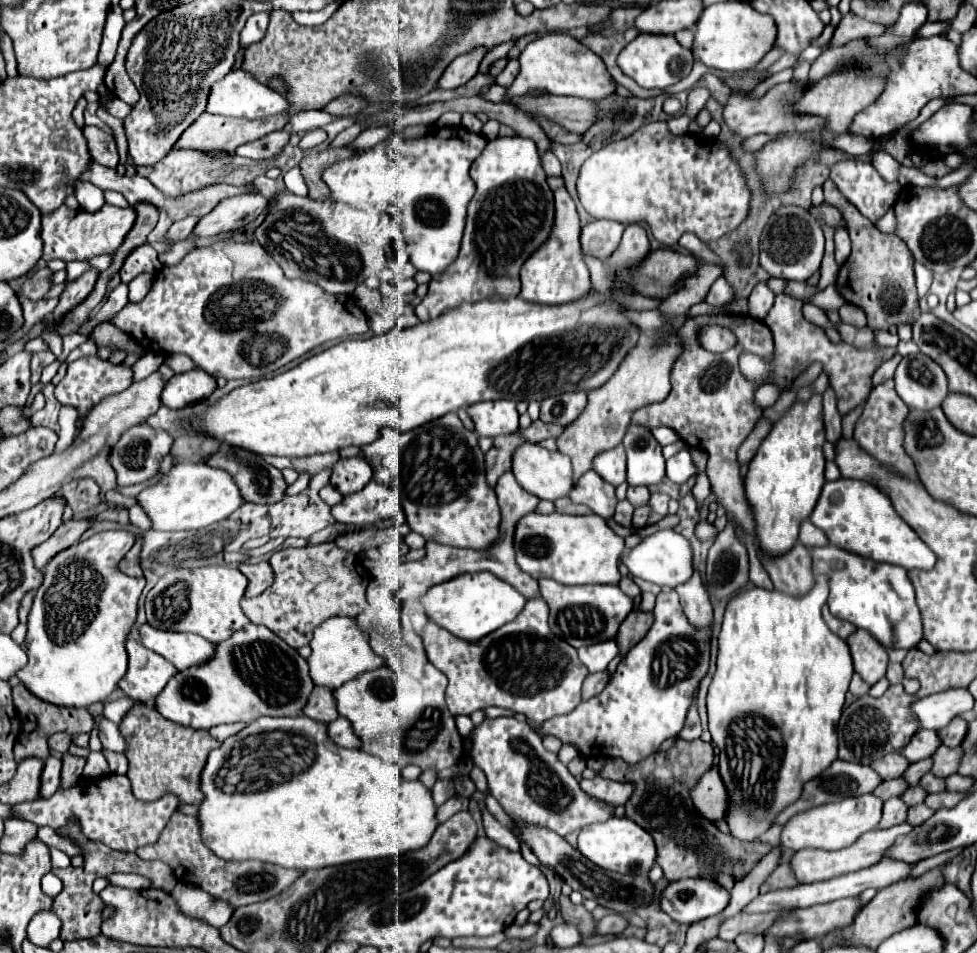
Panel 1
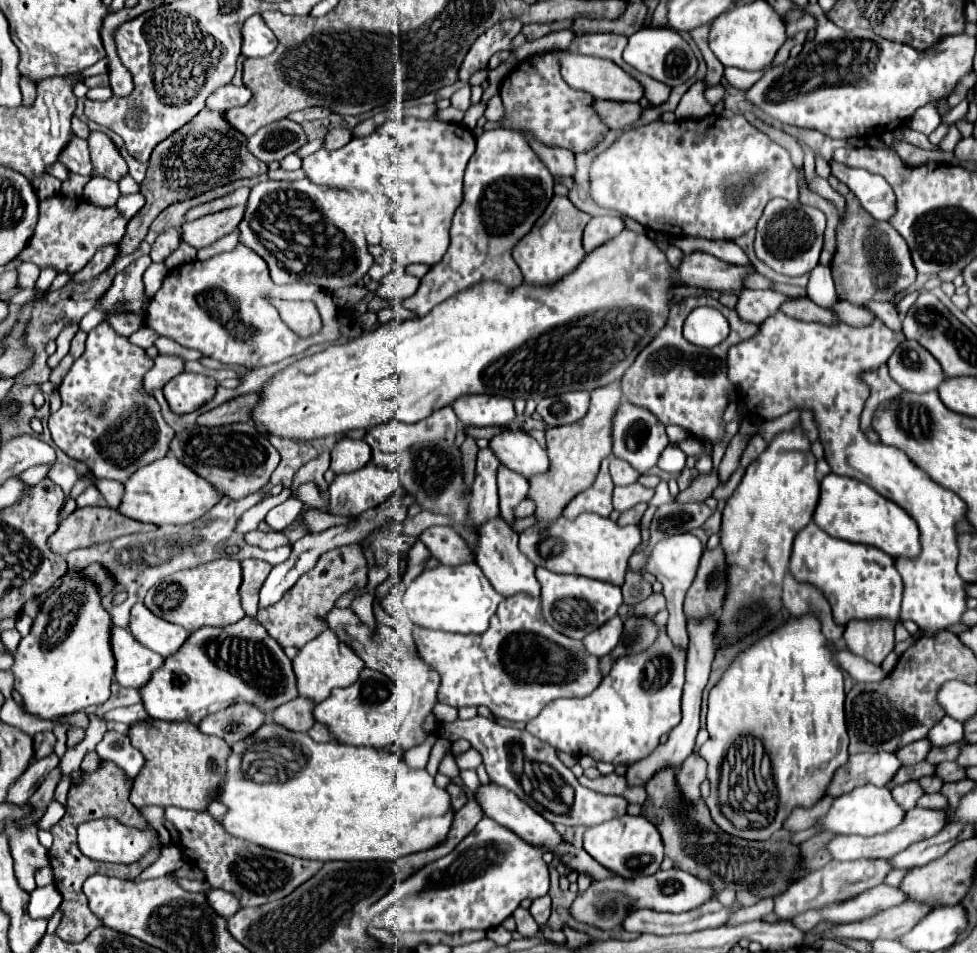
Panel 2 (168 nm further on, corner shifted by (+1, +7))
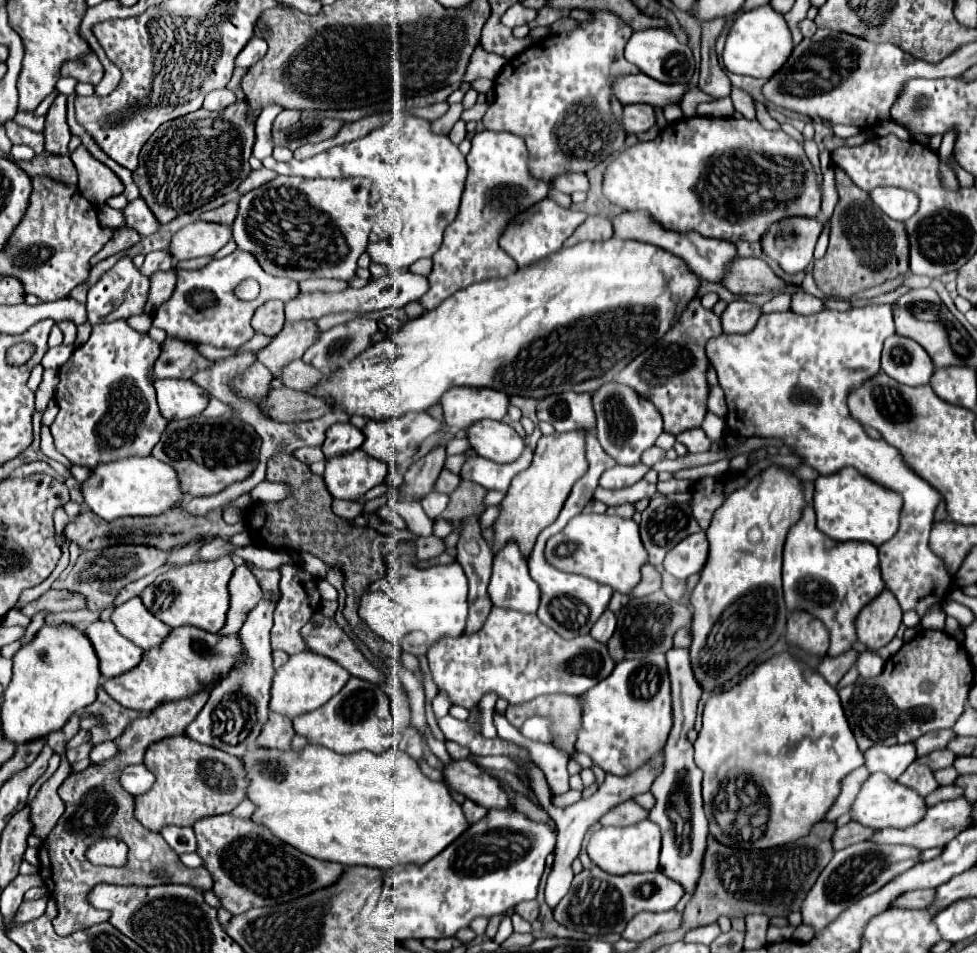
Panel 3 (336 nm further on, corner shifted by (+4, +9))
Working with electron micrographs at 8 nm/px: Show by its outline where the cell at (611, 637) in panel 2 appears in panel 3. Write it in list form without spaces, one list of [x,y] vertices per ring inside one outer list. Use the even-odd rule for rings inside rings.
[[[607,609],[607,611],[599,617],[599,621],[591,627],[591,633],[589,633],[589,635],[591,635],[595,641],[607,643],[607,641],[611,639],[613,631],[615,631],[615,615],[613,615],[613,611]]]

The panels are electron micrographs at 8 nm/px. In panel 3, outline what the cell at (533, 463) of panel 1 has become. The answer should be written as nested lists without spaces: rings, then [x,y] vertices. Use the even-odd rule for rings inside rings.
[[[479,421],[467,431],[471,447],[495,463],[513,463],[525,449],[525,439],[505,421]]]

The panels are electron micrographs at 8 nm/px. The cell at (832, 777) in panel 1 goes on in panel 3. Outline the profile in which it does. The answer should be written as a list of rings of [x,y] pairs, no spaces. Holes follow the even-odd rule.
[[[873,745],[863,753],[865,767],[875,773],[881,771],[889,779],[897,779],[913,761],[915,761],[915,745]]]

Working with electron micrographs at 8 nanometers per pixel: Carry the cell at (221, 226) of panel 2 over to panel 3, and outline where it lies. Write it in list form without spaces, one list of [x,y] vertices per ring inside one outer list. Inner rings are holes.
[[[195,221],[179,229],[171,241],[171,253],[177,261],[213,255],[233,237],[231,225]]]

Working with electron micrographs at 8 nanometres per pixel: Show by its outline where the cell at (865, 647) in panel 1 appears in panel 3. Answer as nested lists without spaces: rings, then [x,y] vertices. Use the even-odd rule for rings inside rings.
[[[885,589],[877,597],[877,601],[863,607],[855,619],[859,643],[863,643],[867,649],[873,649],[873,651],[885,647],[895,637],[901,625],[901,615],[903,611],[897,599],[893,597],[893,593]]]

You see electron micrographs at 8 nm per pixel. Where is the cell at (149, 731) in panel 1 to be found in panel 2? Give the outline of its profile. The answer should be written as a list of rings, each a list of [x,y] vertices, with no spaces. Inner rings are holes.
[[[150,719],[148,723],[134,723],[128,729],[132,745],[144,755],[144,771],[132,783],[130,803],[136,809],[146,805],[156,807],[180,807],[192,811],[206,811],[210,801],[216,799],[226,779],[226,759],[232,749],[222,739],[200,733],[192,723],[160,723]]]

